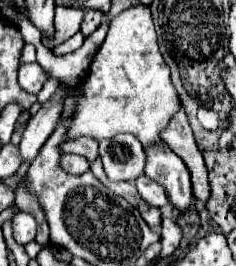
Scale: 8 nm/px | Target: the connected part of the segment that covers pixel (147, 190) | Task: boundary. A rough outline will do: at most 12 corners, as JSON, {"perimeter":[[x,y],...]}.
{"perimeter":[[140,175],[134,181],[140,197],[152,207],[168,203],[158,183]]}

